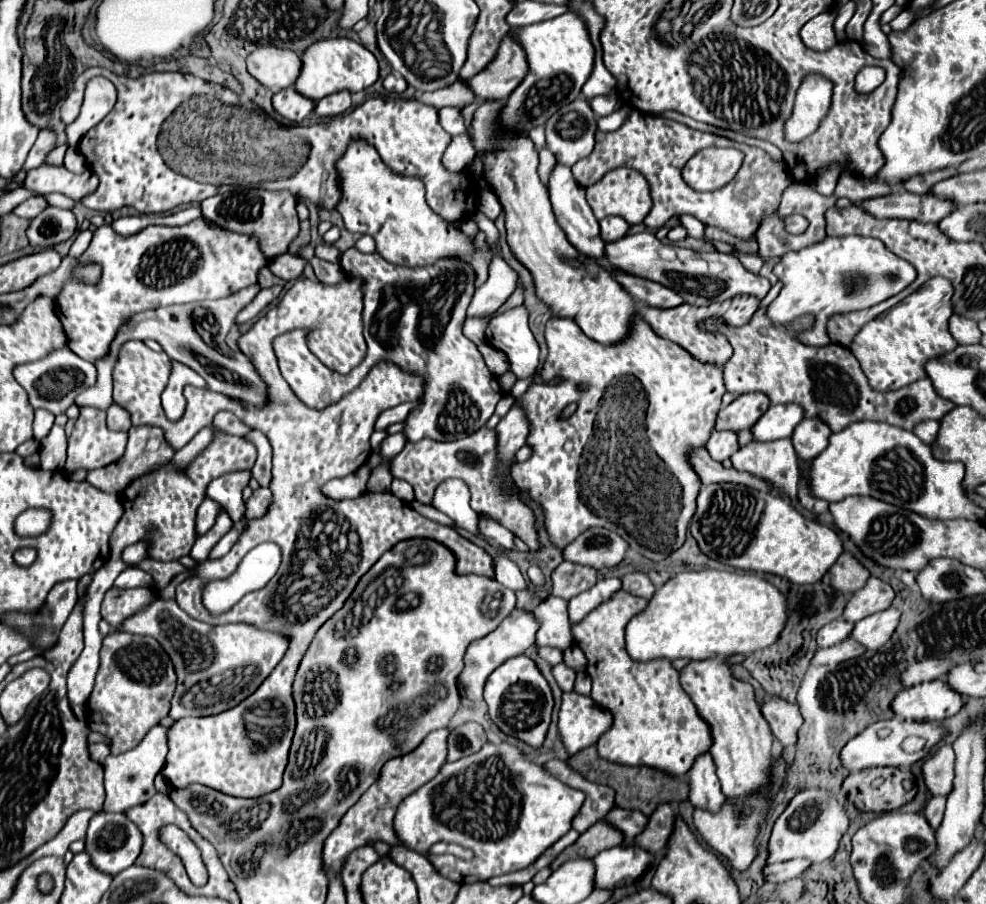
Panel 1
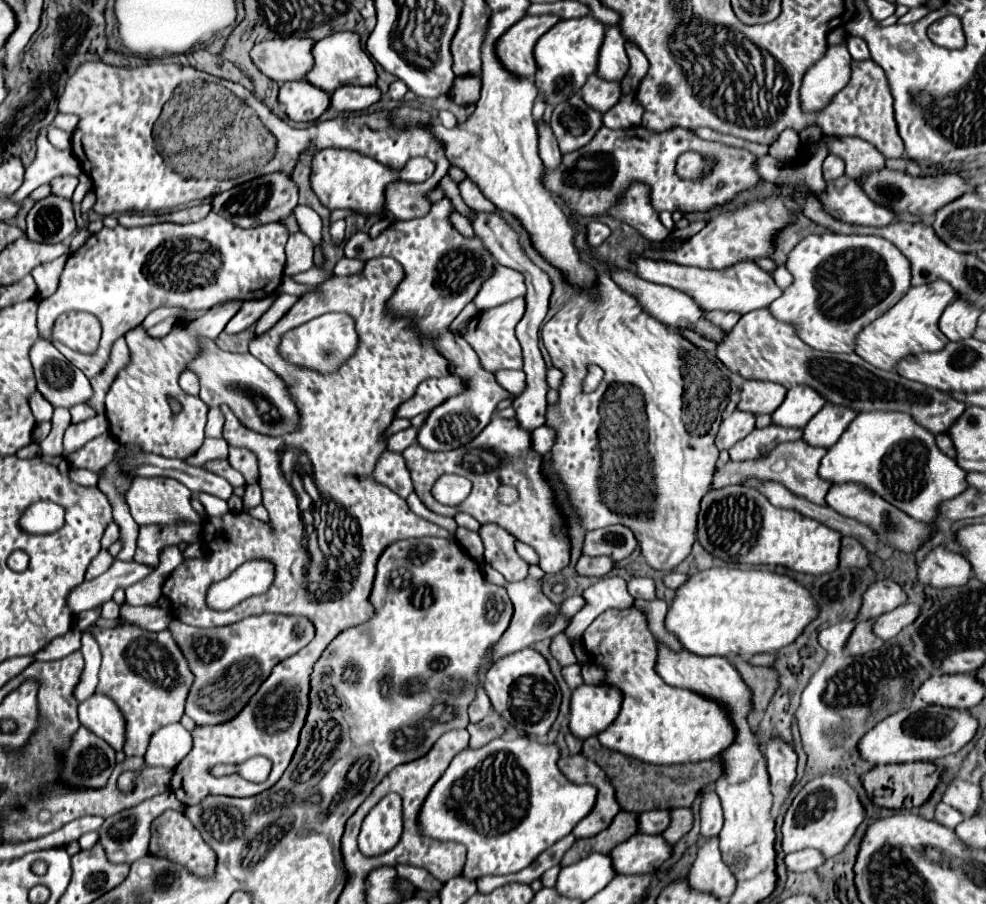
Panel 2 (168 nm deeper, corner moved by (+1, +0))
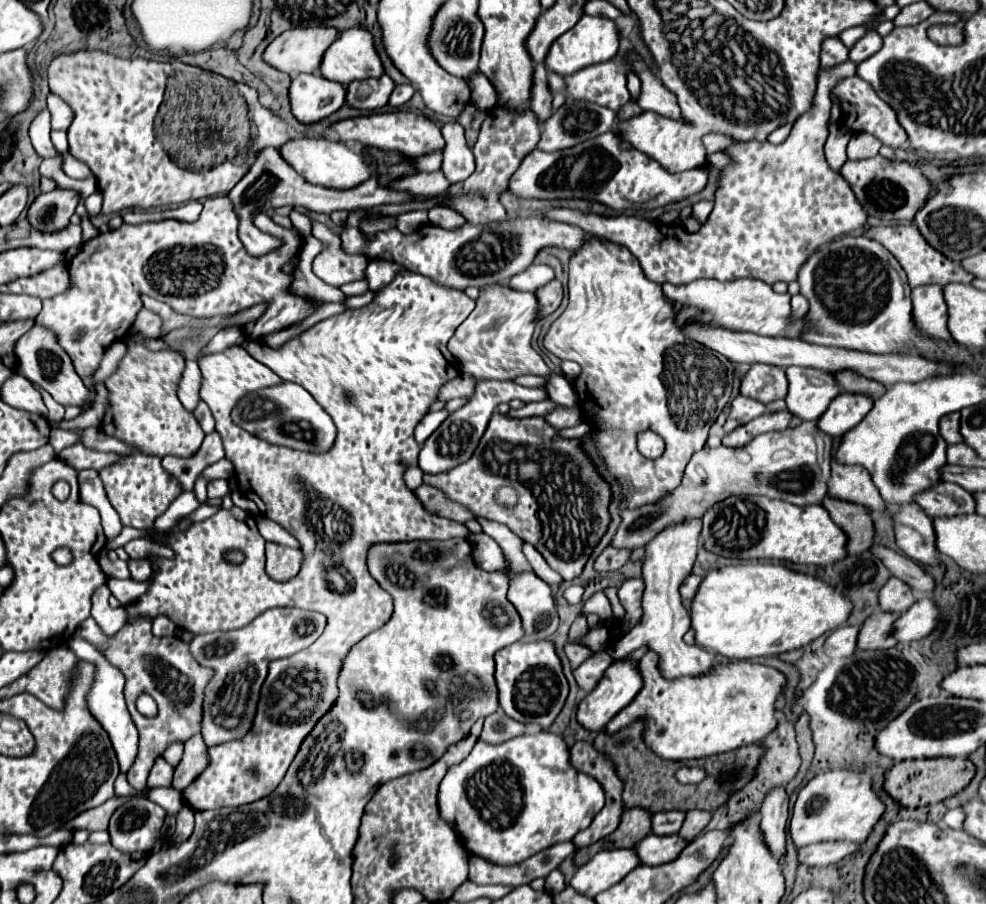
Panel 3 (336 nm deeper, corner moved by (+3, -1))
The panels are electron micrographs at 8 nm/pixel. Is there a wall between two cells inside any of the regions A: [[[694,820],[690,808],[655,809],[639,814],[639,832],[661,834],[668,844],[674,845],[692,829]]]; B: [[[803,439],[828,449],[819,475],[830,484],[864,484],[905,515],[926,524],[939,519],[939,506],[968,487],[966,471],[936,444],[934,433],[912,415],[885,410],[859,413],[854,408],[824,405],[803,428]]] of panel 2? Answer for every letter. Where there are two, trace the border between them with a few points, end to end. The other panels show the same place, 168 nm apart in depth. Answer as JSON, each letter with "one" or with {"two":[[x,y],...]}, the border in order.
{"A":{"two":[[671,810],[669,824],[660,833]]},"B":{"two":[[859,413],[843,431],[828,449]]}}

